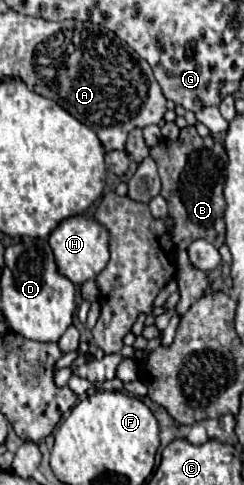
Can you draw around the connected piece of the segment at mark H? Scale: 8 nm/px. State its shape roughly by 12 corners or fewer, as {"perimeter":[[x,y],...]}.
{"perimeter":[[88,215],[50,235],[60,273],[76,285],[106,267],[108,229]]}

